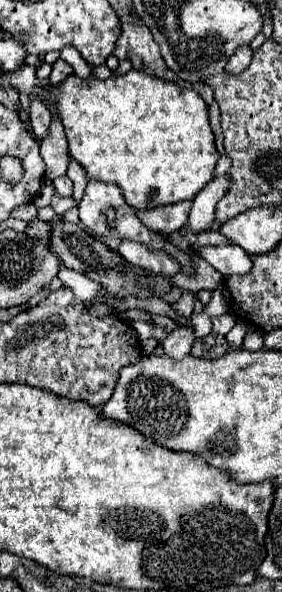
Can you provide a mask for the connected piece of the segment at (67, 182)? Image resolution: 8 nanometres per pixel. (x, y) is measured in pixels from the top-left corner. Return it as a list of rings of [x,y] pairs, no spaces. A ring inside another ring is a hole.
[[[60,176],[54,180],[54,188],[60,196],[72,196],[72,180],[68,176]]]

